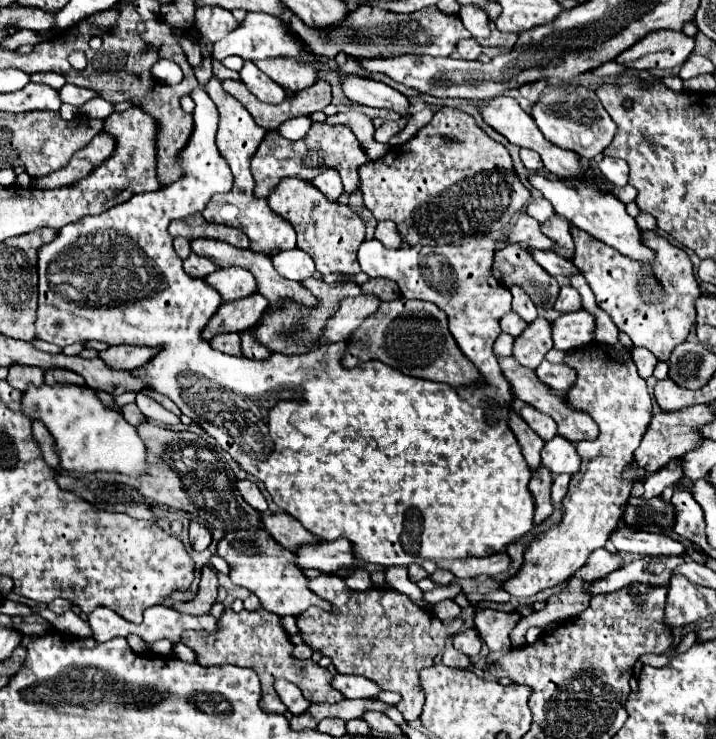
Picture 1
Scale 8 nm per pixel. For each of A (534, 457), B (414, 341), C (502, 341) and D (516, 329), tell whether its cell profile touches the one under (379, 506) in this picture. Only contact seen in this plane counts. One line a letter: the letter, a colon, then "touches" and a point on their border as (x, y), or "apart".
A: touches (518, 443)
B: touches (419, 376)
C: touches (493, 344)
D: touches (500, 319)

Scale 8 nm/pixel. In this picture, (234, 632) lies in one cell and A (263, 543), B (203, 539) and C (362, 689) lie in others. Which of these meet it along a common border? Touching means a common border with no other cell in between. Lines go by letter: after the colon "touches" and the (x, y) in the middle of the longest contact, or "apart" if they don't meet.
A: touches (271, 612)
B: apart
C: touches (336, 688)

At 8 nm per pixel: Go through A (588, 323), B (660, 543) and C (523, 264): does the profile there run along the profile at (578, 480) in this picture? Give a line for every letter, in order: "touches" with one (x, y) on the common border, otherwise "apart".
A: touches (583, 346)
B: touches (612, 531)
C: apart

